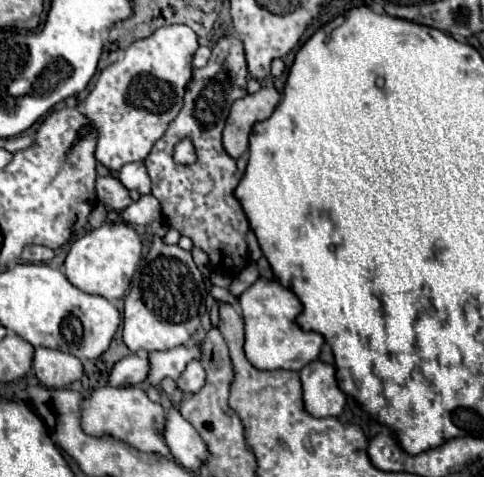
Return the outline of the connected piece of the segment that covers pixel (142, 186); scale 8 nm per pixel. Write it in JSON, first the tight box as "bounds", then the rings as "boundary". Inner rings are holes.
{"bounds":[120,163,150,195],"boundary":[[[128,163],[128,165],[124,165],[120,169],[120,181],[122,181],[122,185],[126,189],[136,189],[142,195],[150,193],[148,173],[146,173],[144,163]]]}

